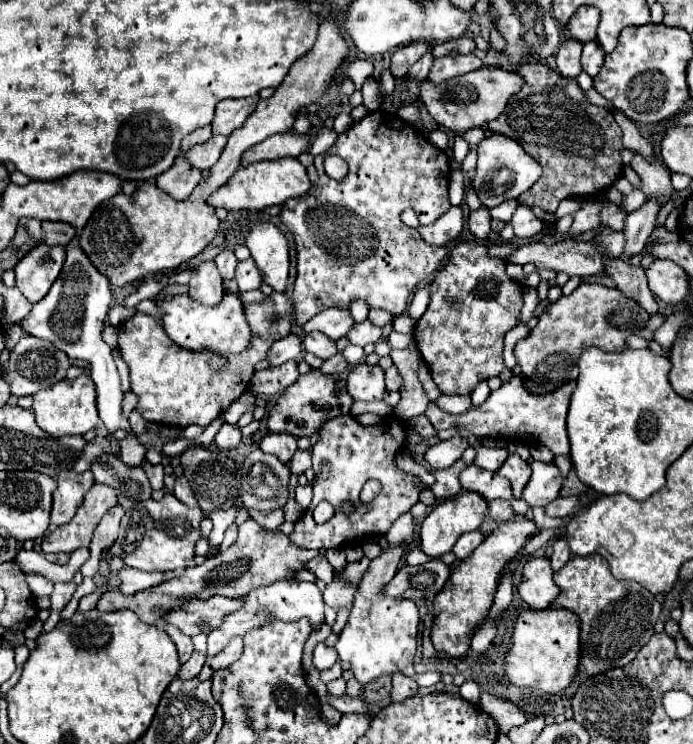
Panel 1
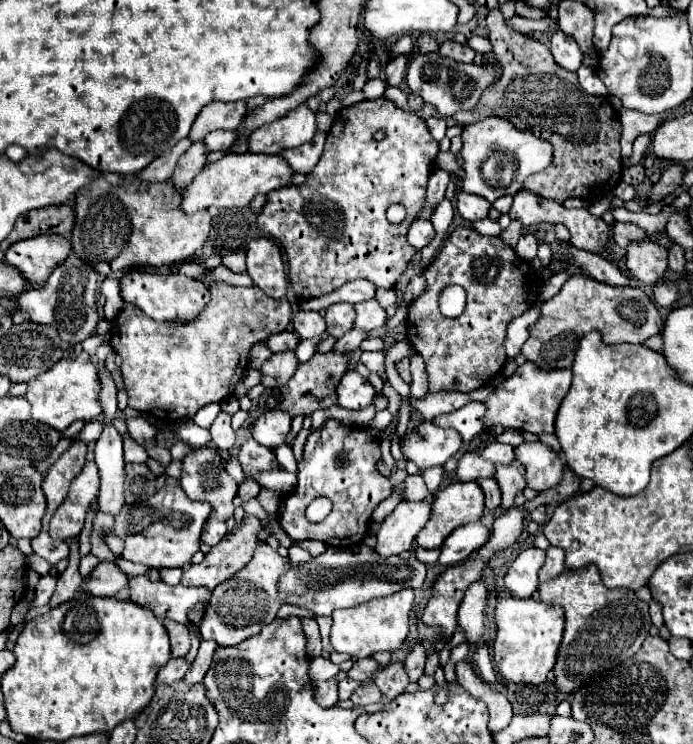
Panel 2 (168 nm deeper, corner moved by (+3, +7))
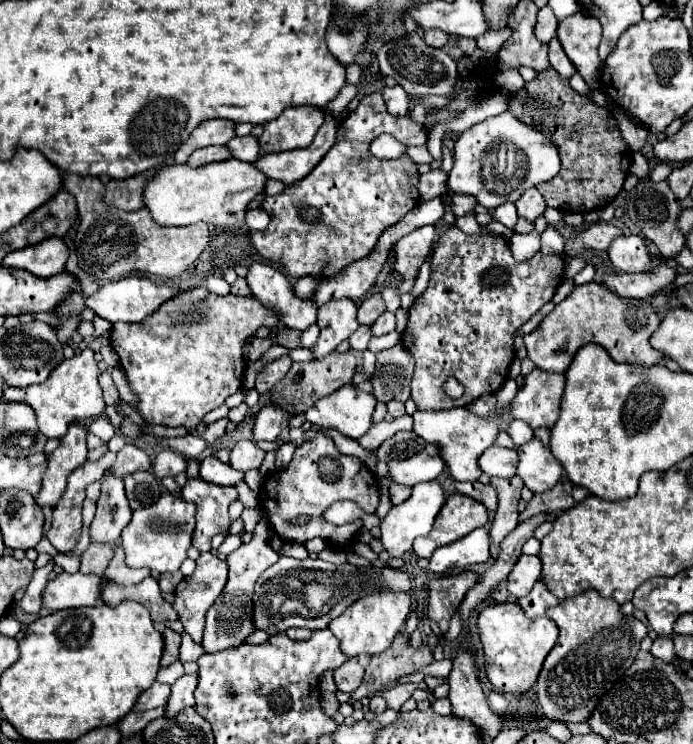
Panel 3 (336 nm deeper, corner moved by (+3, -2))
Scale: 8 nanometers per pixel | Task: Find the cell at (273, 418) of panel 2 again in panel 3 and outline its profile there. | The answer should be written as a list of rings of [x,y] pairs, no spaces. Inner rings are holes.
[[[265,405],[257,417],[255,417],[255,427],[253,427],[253,439],[255,441],[275,441],[283,429],[289,427],[289,415],[279,409]]]

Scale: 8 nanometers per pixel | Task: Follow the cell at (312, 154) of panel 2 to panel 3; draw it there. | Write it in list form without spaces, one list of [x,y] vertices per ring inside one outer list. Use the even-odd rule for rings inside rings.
[[[327,121],[317,131],[313,143],[299,151],[283,151],[283,153],[271,153],[259,157],[253,165],[263,171],[269,179],[279,179],[285,185],[301,181],[321,159],[323,155],[335,145],[335,133],[337,123]]]

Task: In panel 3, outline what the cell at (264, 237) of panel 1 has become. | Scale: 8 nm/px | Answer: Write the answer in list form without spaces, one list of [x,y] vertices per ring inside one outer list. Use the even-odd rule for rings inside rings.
[[[253,263],[247,273],[247,283],[253,297],[267,309],[279,315],[279,321],[291,329],[305,331],[317,321],[317,305],[311,299],[295,295],[287,277],[263,263]]]

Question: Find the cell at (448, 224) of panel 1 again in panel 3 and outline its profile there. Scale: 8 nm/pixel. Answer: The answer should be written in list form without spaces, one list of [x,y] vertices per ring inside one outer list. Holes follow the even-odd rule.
[[[425,225],[425,227],[411,231],[409,235],[401,237],[395,243],[395,271],[403,277],[403,281],[399,285],[401,293],[411,291],[421,263],[427,259],[429,251],[433,247],[433,241],[435,241],[435,227]]]

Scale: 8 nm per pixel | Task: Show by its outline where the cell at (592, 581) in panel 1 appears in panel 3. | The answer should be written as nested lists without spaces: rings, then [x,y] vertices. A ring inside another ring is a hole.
[[[595,589],[565,599],[557,607],[549,609],[547,617],[559,627],[559,639],[547,655],[535,683],[537,699],[547,719],[583,723],[591,717],[591,711],[607,689],[611,689],[611,685],[631,667],[639,643],[647,635],[647,627],[633,615],[623,615],[619,603],[601,597]]]

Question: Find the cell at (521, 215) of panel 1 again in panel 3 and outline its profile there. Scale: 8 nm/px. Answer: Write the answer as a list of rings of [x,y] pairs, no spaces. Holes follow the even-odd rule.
[[[531,187],[531,189],[527,189],[527,191],[519,197],[519,201],[515,203],[515,207],[517,207],[519,217],[525,217],[525,219],[529,219],[529,221],[535,221],[539,215],[543,215],[543,211],[545,211],[547,205],[545,205],[541,193],[539,193],[535,187]]]

